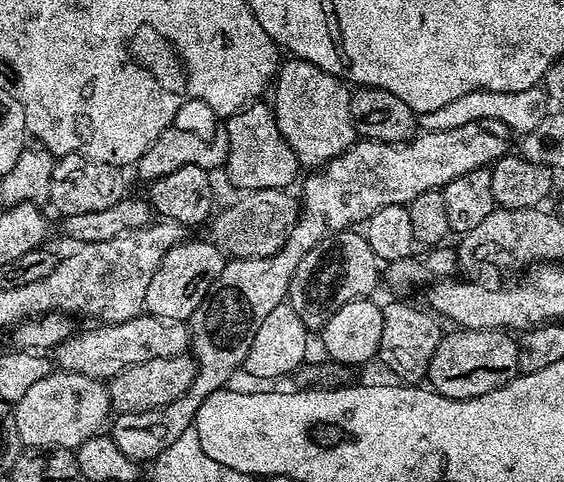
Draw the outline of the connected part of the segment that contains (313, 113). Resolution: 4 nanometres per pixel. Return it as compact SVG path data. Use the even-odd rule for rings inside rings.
M285 59L276 70L271 96L270 107L276 113L278 130L294 150L301 169L319 170L356 143L358 137L350 118L352 92L334 74L326 74L326 70L305 60Z

